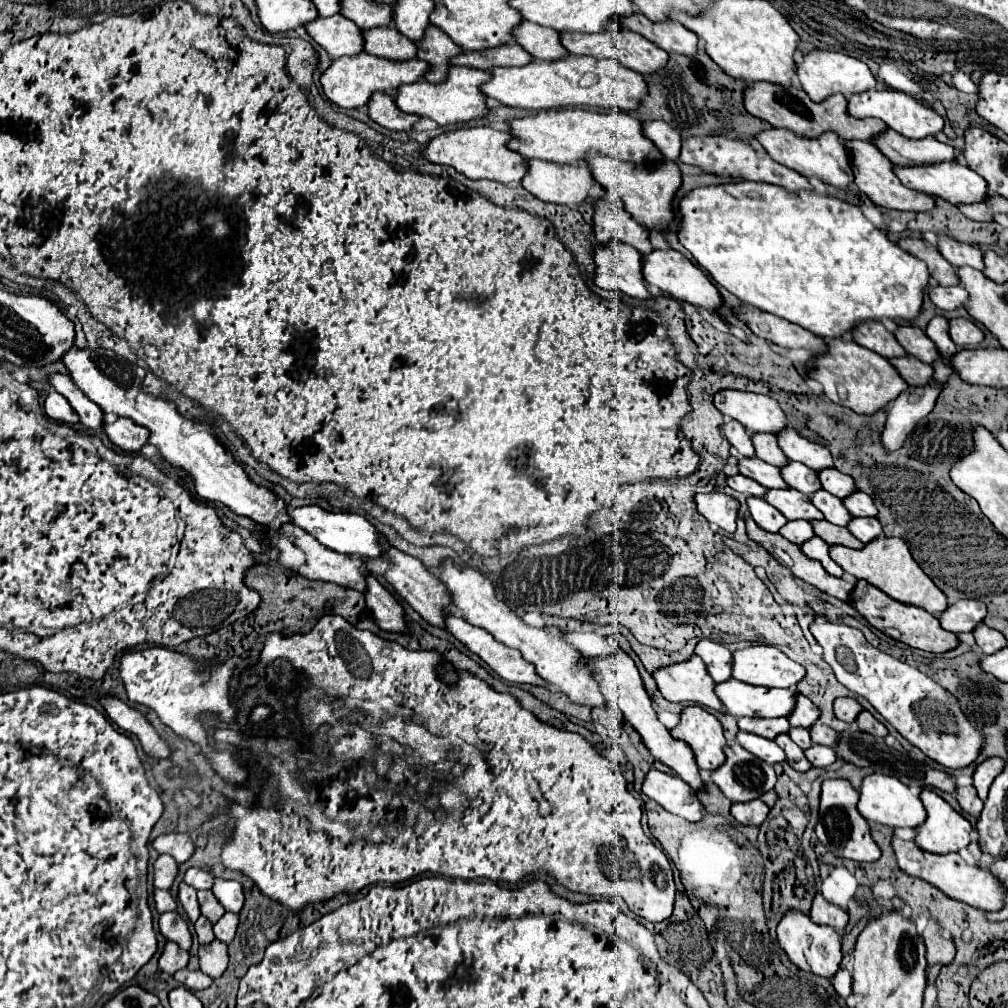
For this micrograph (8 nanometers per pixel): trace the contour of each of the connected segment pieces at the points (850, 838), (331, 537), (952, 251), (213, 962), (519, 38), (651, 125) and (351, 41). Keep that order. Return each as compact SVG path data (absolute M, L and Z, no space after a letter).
M847 779L823 781L821 811L819 811L819 823L815 827L815 833L817 839L837 857L845 857L851 861L877 861L881 857L881 851L877 843L871 839L869 823L857 811L857 801L859 801L859 791Z
M307 505L307 507L297 507L297 509L291 509L289 511L291 519L293 519L293 525L305 529L307 533L311 533L321 545L333 549L333 551L339 551L339 553L355 553L359 557L381 557L385 551L383 551L383 545L379 543L379 537L381 533L377 531L377 527L373 523L369 523L363 515L357 515L357 513L343 513L343 511L337 511L337 513L331 513L331 511L323 511L321 507L317 505Z
M937 235L937 249L951 263L951 267L969 265L979 271L983 269L983 253L979 247L961 243L949 235Z
M213 941L209 945L201 945L199 947L199 969L203 973L207 973L209 977L221 977L221 973L225 973L229 963L229 955L227 955L227 945L223 941Z
M521 21L519 25L515 25L513 37L537 61L555 61L569 55L561 45L557 31L539 27L529 21Z
M643 121L641 123L643 135L655 145L657 151L661 151L667 159L677 159L681 149L681 135L675 133L675 129L665 121Z
M343 15L317 17L317 21L309 21L309 25L305 25L305 31L327 51L331 59L363 51L361 29Z

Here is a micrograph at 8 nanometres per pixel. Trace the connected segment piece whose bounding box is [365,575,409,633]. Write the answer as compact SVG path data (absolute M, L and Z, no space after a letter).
M373 575L367 577L367 593L365 593L365 599L367 599L367 607L371 609L377 625L383 631L409 633L403 605L395 599L393 593L389 593L383 585L379 585L379 581Z

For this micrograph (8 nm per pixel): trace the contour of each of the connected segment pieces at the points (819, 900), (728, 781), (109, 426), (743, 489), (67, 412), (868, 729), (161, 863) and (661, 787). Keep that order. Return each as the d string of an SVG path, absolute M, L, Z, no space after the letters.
M821 893L815 895L809 917L811 917L811 921L817 923L817 925L829 925L829 927L833 927L833 929L837 929L837 931L841 931L841 929L847 925L847 921L849 921L847 909L837 907L837 905L825 901Z
M737 743L725 747L725 763L715 769L709 779L723 791L733 803L745 803L759 799L763 793L775 787L775 771L765 761L753 757Z
M119 417L115 423L105 421L103 431L123 451L139 451L149 439L149 429L129 421L129 417Z
M735 475L735 477L729 477L727 479L727 485L739 493L745 493L745 495L751 495L751 497L763 497L765 495L765 487L759 485L757 481L749 479L749 477L743 477L743 475Z
M51 391L47 395L47 399L45 399L45 413L51 419L67 423L67 425L77 425L79 423L79 417L73 411L73 407L69 405L69 401L65 401L65 397L61 397L57 391Z
M861 711L857 717L857 725L861 731L873 735L873 737L887 737L887 729L883 723L879 723L869 711Z
M161 855L155 861L155 887L171 889L173 881L177 877L177 871L179 871L179 863L169 855Z
M651 769L643 783L643 793L665 807L669 813L679 815L687 821L703 821L703 805L696 793L689 789L689 783L681 781L681 777L671 773L661 773Z

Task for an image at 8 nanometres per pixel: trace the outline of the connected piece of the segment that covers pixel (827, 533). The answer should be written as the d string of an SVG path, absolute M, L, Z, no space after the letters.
M811 521L813 525L813 531L817 537L825 539L827 545L845 545L845 547L851 547L851 549L863 549L861 541L857 541L857 537L853 537L849 533L849 529L845 527L837 527L829 521Z

